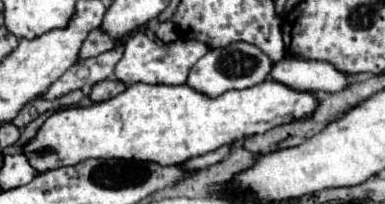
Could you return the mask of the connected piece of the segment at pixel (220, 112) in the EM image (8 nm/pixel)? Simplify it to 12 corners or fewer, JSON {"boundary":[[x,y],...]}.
{"boundary":[[273,80],[207,98],[131,84],[53,112],[21,152],[181,164],[313,114]]}

